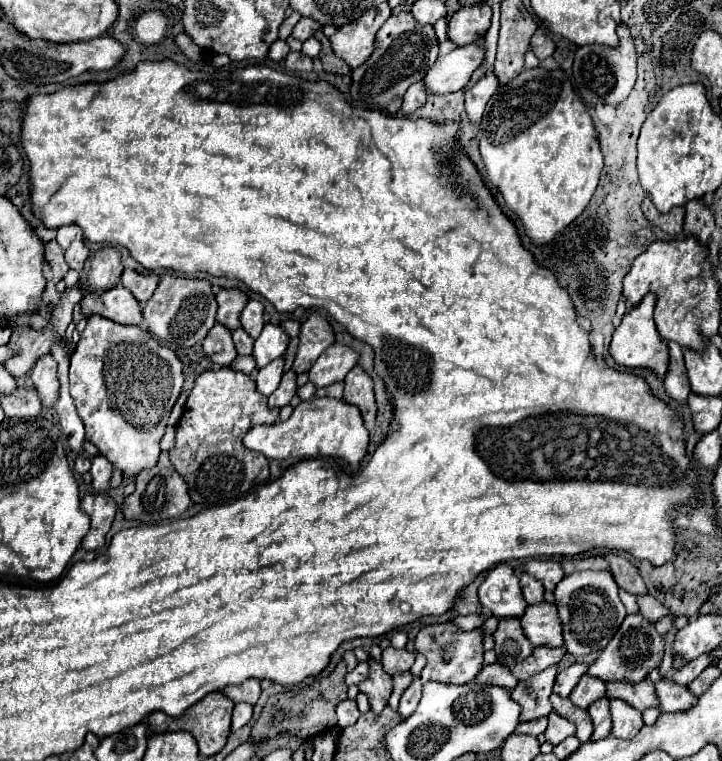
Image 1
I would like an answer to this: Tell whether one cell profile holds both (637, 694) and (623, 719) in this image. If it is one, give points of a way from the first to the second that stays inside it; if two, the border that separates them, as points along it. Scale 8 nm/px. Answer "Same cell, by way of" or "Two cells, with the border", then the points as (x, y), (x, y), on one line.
Two cells, with the border (609, 698), (622, 699), (622, 701), (626, 701), (628, 705), (634, 707), (636, 711), (640, 711), (640, 713), (642, 713)

